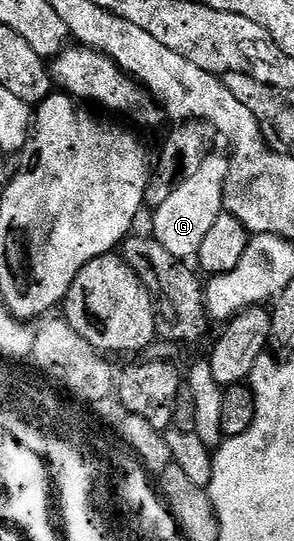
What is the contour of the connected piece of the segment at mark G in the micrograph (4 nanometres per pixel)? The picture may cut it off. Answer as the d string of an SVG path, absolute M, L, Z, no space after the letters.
M208 154L197 172L176 185L173 192L155 209L152 220L151 235L154 239L166 246L174 258L185 262L191 261L199 253L210 226L214 226L214 218L218 218L224 211L224 183L228 173L227 159L222 155Z

